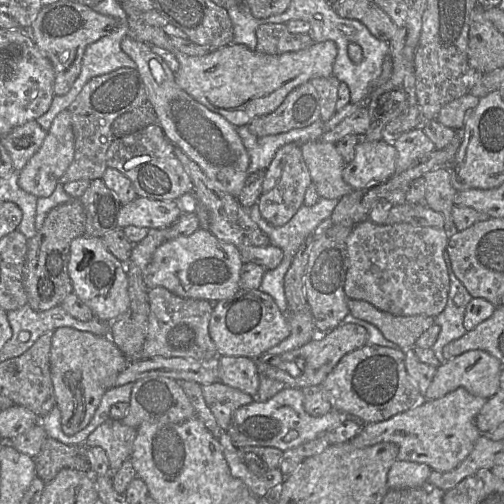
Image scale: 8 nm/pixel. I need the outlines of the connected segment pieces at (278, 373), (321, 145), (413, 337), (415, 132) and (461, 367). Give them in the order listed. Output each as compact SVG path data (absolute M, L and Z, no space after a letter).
M342 323L336 328L326 333L318 333L316 337L311 339L301 347L286 351L280 355L281 361L295 361L297 358L304 359L304 368L298 376L291 376L284 370L269 364L267 361L257 360L258 371L260 376L264 375L268 378L281 381L285 387L304 388L311 385L318 385L323 382L326 376L332 371L339 360L349 352L358 349L367 343L367 330L353 323Z
M311 140L299 148L319 197L339 200L354 190L343 179L345 161L335 143Z
M349 299L349 312L376 326L384 337L402 350L414 348L417 339L434 324L428 315L398 316L382 311L365 300Z
M420 127L401 134L390 140L396 149L396 173L407 169L411 163L422 155L435 149L435 145Z
M484 350L466 351L452 359L445 360L437 367L433 380L422 399L435 400L459 387L465 388L472 395L488 399L499 390L502 368L501 362Z

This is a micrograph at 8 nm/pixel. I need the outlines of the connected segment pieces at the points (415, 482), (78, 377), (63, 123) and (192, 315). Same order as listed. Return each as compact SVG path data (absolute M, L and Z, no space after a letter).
M397 460L388 472L388 489L427 486L431 471L425 463Z
M60 327L53 331L50 371L65 434L74 435L89 424L102 396L115 386L117 376L126 368L128 361L109 336L95 335L70 327Z
M63 110L54 118L39 150L18 173L18 185L37 198L47 198L56 189L59 179L74 159L74 134L69 110Z
M165 287L150 288L147 295L149 315L146 338L140 352L140 358L162 356L208 360L218 356L216 346L208 331L213 309L208 300L181 297Z

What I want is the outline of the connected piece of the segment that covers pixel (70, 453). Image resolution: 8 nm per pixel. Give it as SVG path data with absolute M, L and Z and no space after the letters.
M48 437L33 459L36 474L45 483L53 480L64 468L92 474L92 456L85 442L64 444Z

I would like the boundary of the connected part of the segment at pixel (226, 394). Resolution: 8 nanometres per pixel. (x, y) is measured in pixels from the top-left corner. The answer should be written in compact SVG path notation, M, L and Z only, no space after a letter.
M221 381L201 385L204 399L218 425L227 430L234 412L254 401L254 397Z

